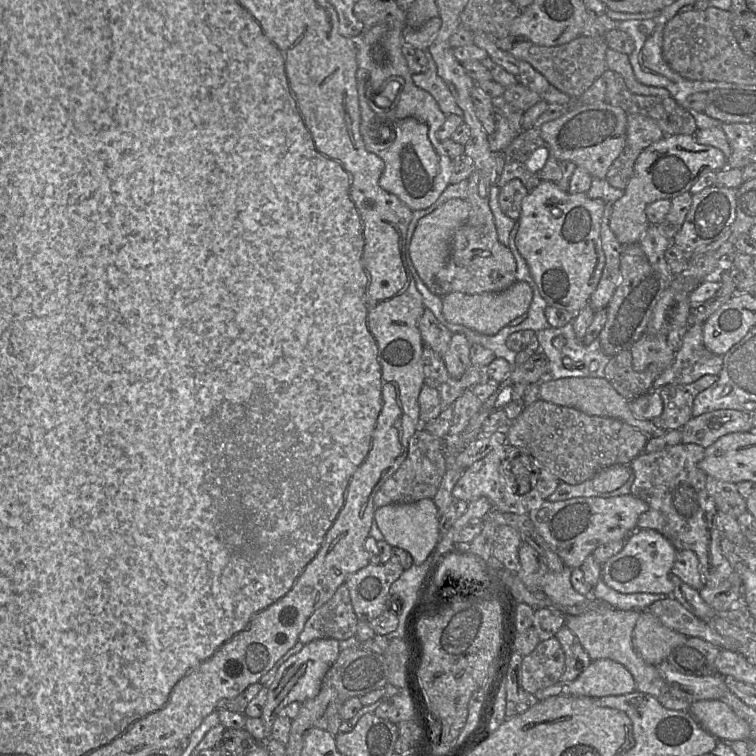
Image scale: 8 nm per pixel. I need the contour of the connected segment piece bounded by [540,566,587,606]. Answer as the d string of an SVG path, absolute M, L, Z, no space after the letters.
M564 567L560 572L548 570L540 579L540 589L555 603L561 606L578 605L587 600L587 596L578 593L571 584L572 568Z

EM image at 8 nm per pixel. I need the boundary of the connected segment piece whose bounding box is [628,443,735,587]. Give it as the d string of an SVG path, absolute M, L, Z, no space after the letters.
M680 443L661 451L642 452L628 465L635 478L630 494L644 500L649 509L637 522L638 529L653 529L679 550L692 550L700 562L704 585L714 587L725 581L734 569L720 548L721 535L715 525L717 507L706 489L706 473L699 468L705 448Z

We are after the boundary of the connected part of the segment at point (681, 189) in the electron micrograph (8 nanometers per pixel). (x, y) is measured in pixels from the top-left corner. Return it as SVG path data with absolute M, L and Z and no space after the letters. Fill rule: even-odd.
M664 136L638 156L633 174L624 195L612 204L609 225L618 241L624 246L639 243L651 225L646 216L647 205L662 199L670 199L690 192L699 177L707 171L719 171L727 167L723 152L713 146L699 144L695 136Z

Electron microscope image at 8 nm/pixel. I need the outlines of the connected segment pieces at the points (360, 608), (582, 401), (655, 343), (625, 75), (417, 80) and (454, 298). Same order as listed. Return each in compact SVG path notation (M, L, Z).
M393 554L385 564L370 563L346 577L345 584L359 621L371 621L384 612L389 599L390 586L403 571L398 557Z
M545 378L540 382L540 399L556 405L577 409L587 415L620 419L642 431L648 439L653 436L662 436L667 432L656 427L650 420L635 417L631 412L630 402L620 395L605 378Z
M646 334L633 344L632 366L637 372L645 370L650 364L657 364L662 370L674 361L675 352L668 346L667 335Z
M608 48L606 51L606 63L609 70L618 73L623 78L627 88L632 93L643 96L670 96L670 92L665 88L647 86L640 83L635 77L629 61L629 55Z
M427 50L426 58L428 64L424 72L412 75L414 84L430 93L446 116L457 115L463 118L463 111L457 105L445 82L438 76L436 65Z
M516 281L502 292L480 294L451 292L442 297L443 315L452 323L466 326L481 334L495 335L513 319L527 313L532 299L532 287L524 281Z

